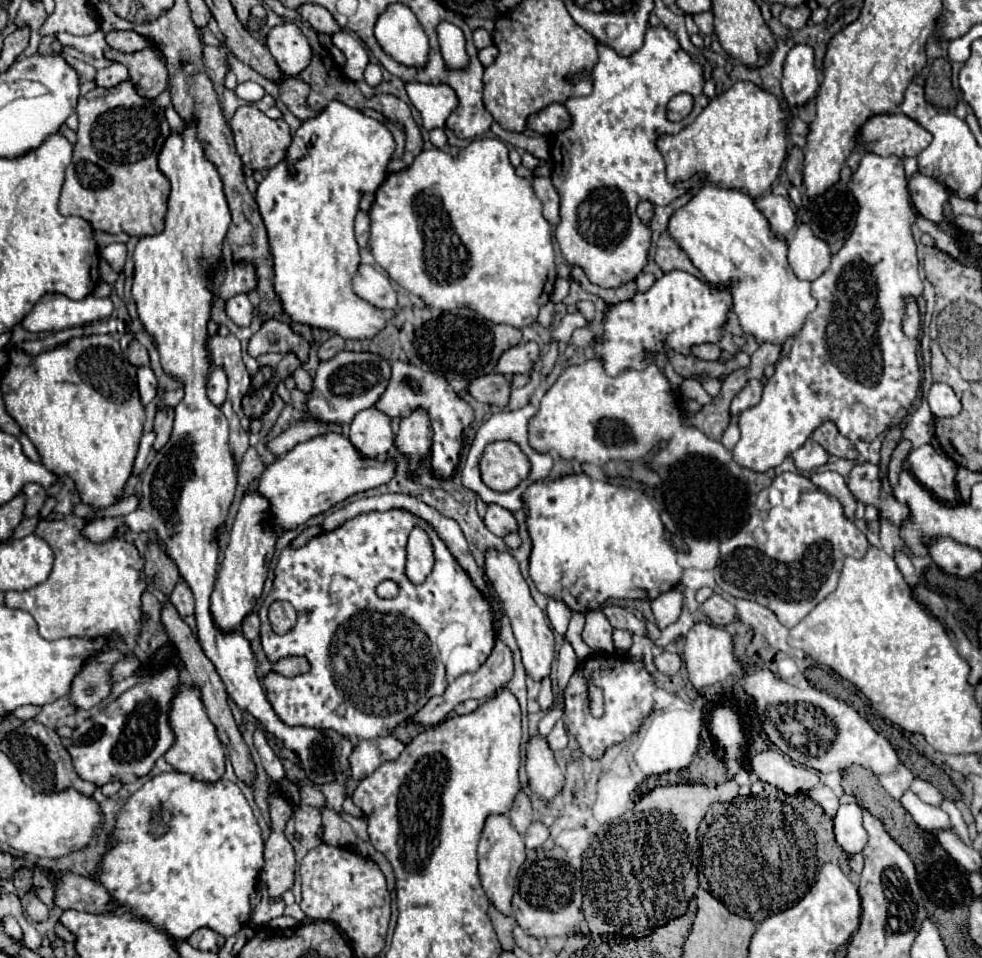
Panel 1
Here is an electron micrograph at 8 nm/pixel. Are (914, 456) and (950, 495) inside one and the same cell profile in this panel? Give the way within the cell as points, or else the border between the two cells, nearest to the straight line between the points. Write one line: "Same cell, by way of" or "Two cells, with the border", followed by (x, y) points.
Same cell, by way of (930, 478)

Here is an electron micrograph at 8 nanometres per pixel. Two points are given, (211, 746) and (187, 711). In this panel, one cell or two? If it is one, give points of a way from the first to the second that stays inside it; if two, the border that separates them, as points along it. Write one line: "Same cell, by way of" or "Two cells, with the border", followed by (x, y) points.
Same cell, by way of (211, 743)

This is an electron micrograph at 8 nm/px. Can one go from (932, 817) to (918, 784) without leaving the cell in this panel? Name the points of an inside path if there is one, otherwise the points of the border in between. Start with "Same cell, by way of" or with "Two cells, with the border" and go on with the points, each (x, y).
Two cells, with the border (910, 790), (921, 801), (941, 808)

